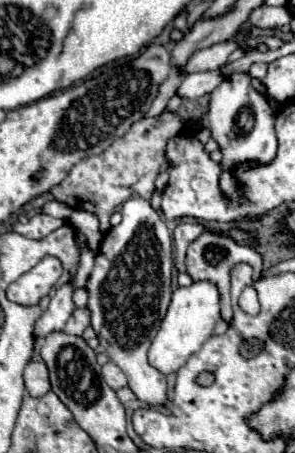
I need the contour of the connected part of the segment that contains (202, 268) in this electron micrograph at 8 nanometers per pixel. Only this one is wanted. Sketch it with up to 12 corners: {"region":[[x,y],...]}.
{"region":[[203,233],[189,245],[187,273],[211,281],[221,319],[231,321],[229,269],[249,263],[255,279],[263,259],[255,249]]}

